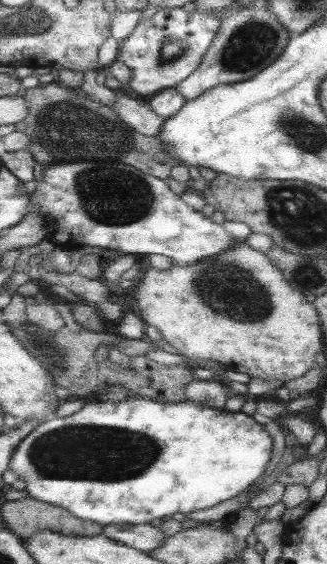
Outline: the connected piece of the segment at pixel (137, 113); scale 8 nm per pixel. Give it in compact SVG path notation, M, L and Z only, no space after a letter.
M124 95L117 97L108 107L124 124L141 136L156 137L156 133L160 133L162 129L163 120L142 100L138 101Z

